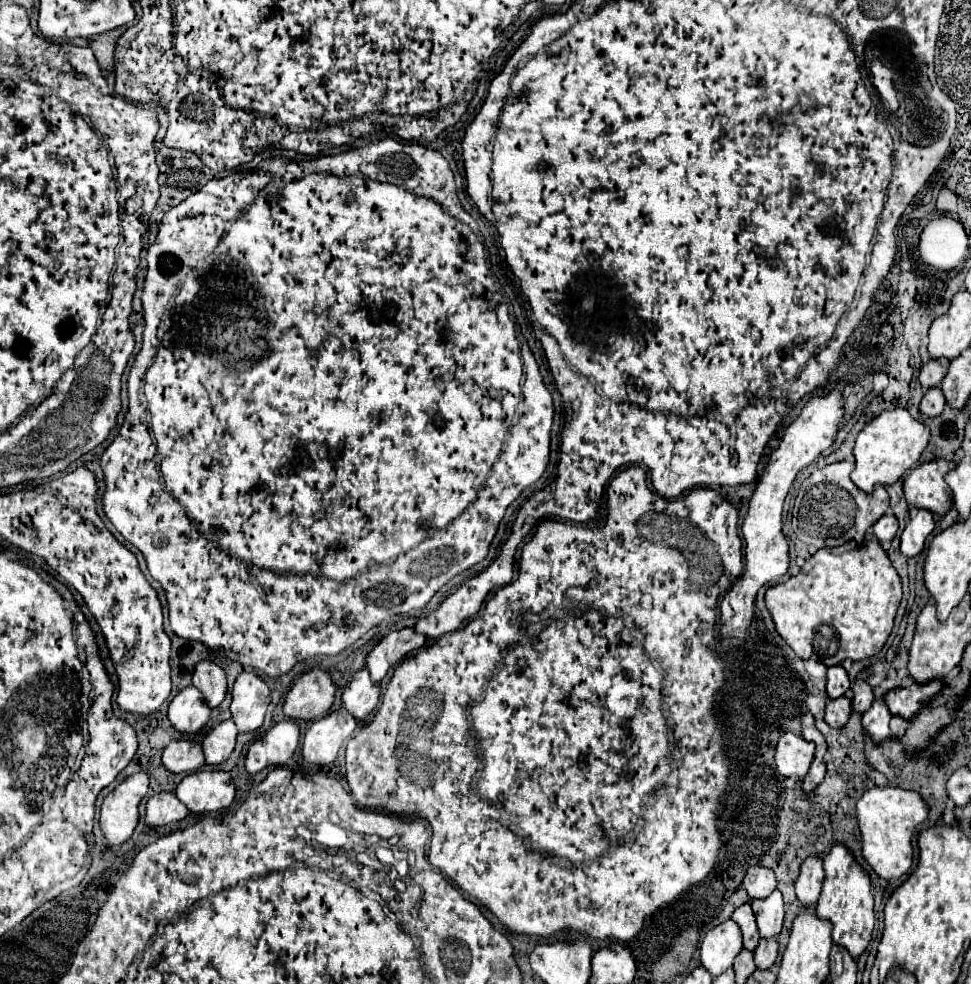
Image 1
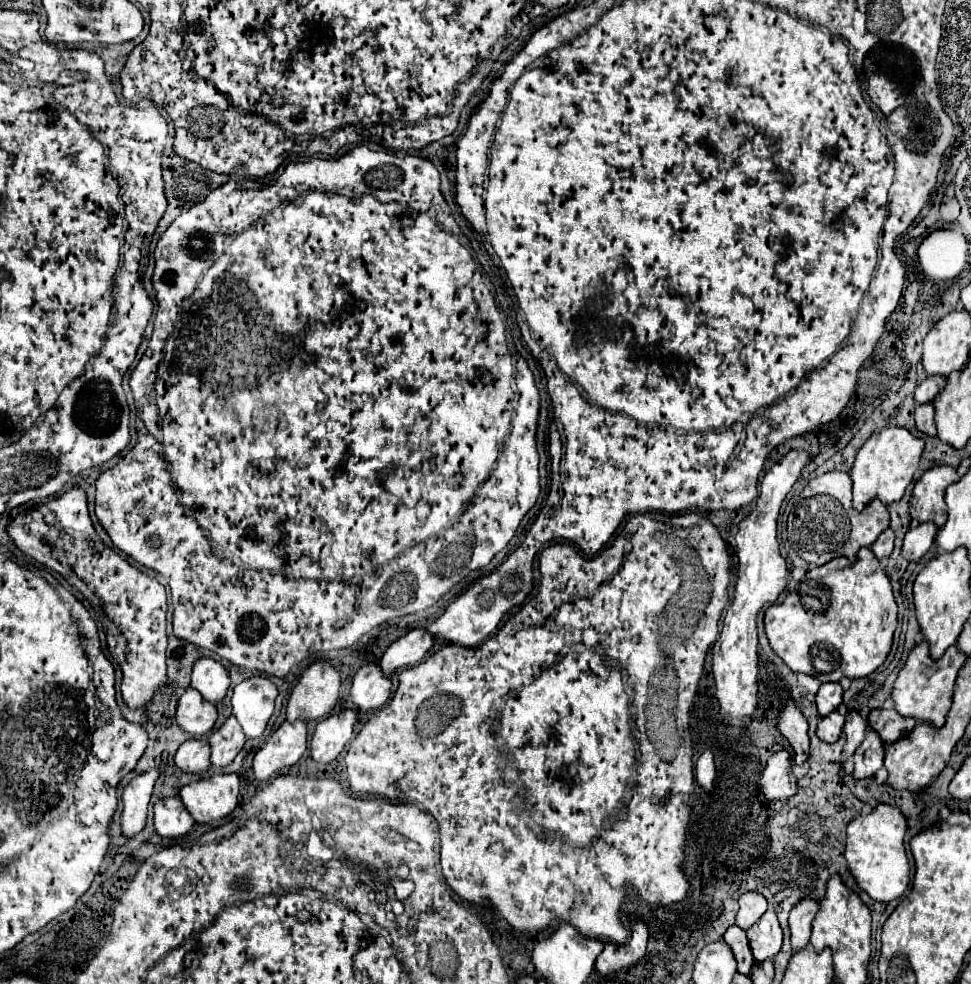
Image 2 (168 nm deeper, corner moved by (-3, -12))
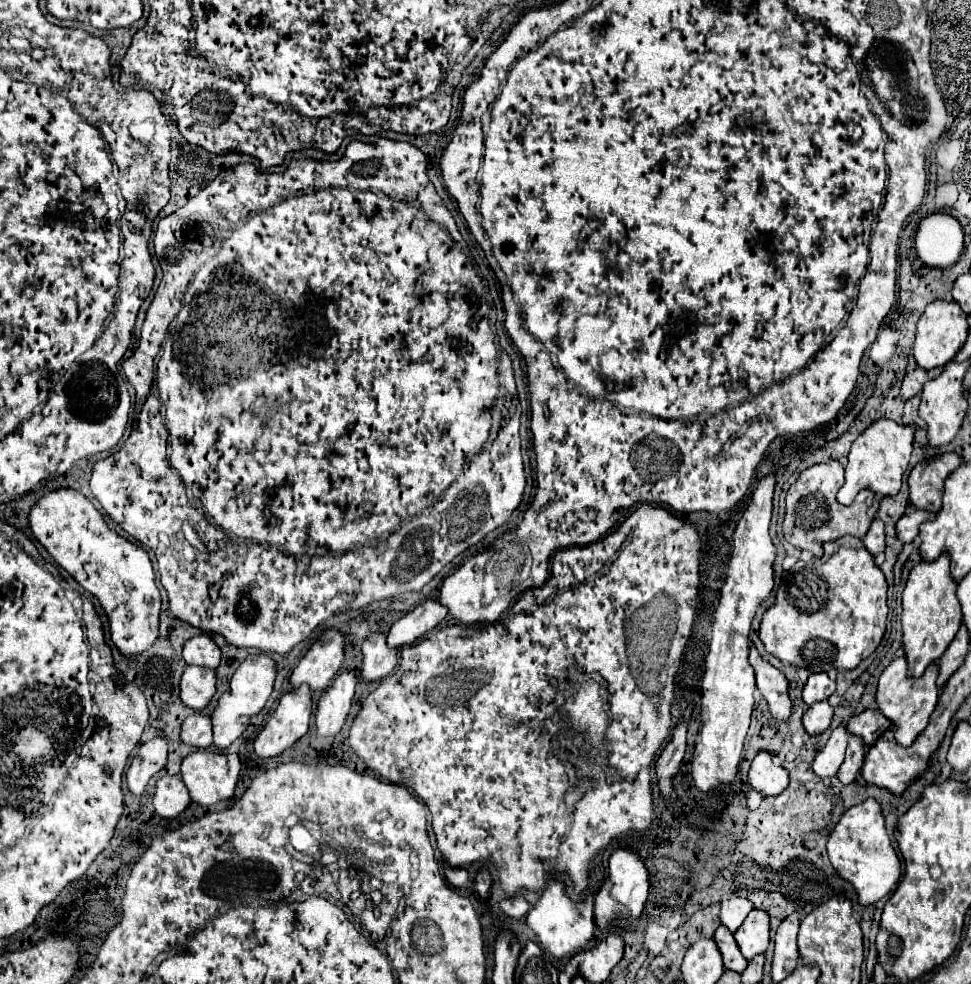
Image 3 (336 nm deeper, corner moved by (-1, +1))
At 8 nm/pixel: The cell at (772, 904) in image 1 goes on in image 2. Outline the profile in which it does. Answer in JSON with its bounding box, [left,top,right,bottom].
[746,910,782,962]

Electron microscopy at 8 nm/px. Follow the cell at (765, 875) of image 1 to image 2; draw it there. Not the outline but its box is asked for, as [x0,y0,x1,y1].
[736,892,768,930]

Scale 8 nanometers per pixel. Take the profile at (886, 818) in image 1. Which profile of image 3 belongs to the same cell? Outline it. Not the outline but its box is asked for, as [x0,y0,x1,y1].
[828,797,902,905]

